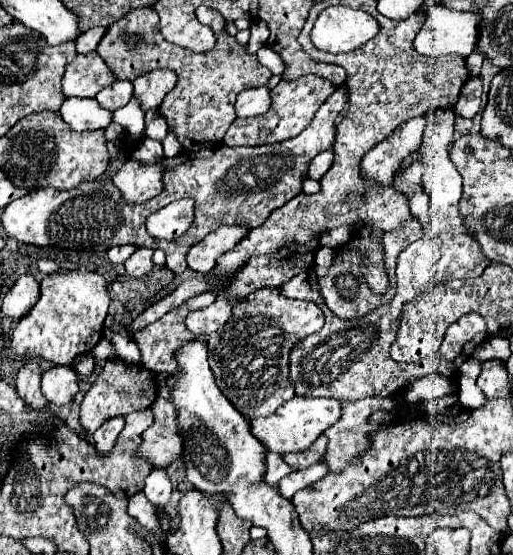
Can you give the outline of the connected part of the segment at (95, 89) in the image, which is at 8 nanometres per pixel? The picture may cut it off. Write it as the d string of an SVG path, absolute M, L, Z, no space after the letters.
M93 51L77 55L63 75L63 93L67 97L95 97L103 87L115 81L105 61Z

